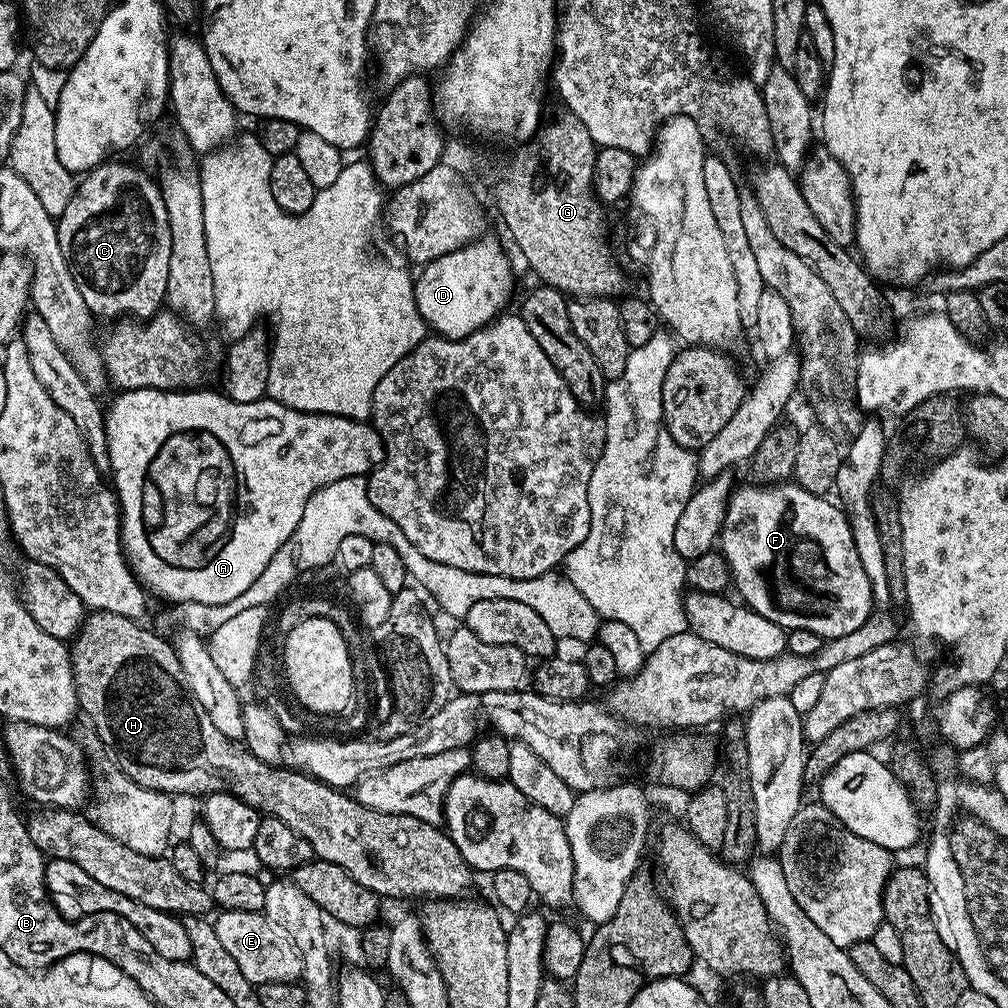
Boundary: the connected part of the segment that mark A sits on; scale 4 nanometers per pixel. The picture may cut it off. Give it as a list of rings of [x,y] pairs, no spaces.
[[[139,388],[133,392],[123,391],[112,409],[108,408],[104,417],[108,453],[112,471],[110,479],[116,483],[114,495],[120,511],[120,539],[126,553],[126,559],[141,585],[149,593],[162,599],[172,596],[173,605],[186,602],[202,602],[203,604],[221,604],[230,602],[230,598],[238,598],[245,588],[270,566],[270,558],[274,558],[277,548],[298,530],[298,522],[302,522],[302,510],[306,510],[306,502],[317,488],[325,488],[346,478],[355,476],[364,478],[373,472],[384,460],[384,439],[373,428],[371,423],[363,420],[351,420],[345,416],[325,418],[316,412],[299,412],[278,404],[271,398],[263,398],[252,402],[229,400],[224,394],[218,396],[187,396],[187,391],[168,391],[162,388]]]

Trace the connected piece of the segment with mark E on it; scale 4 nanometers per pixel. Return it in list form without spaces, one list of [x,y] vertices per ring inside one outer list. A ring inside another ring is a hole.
[[[234,910],[221,911],[219,915],[214,920],[218,939],[252,984],[273,984],[282,978],[296,978],[301,975],[302,965],[296,943],[288,937],[286,930],[282,930],[282,926],[270,922],[263,912]]]

